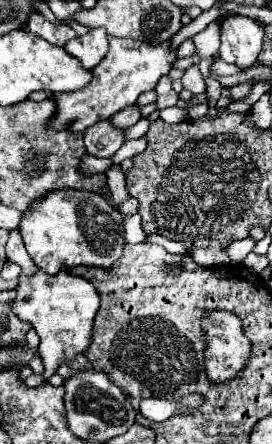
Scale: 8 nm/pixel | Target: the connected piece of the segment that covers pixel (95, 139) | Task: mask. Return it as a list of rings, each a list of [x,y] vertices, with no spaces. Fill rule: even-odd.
[[[107,120],[93,124],[83,132],[87,154],[95,158],[111,158],[123,144],[123,132],[109,126]]]

